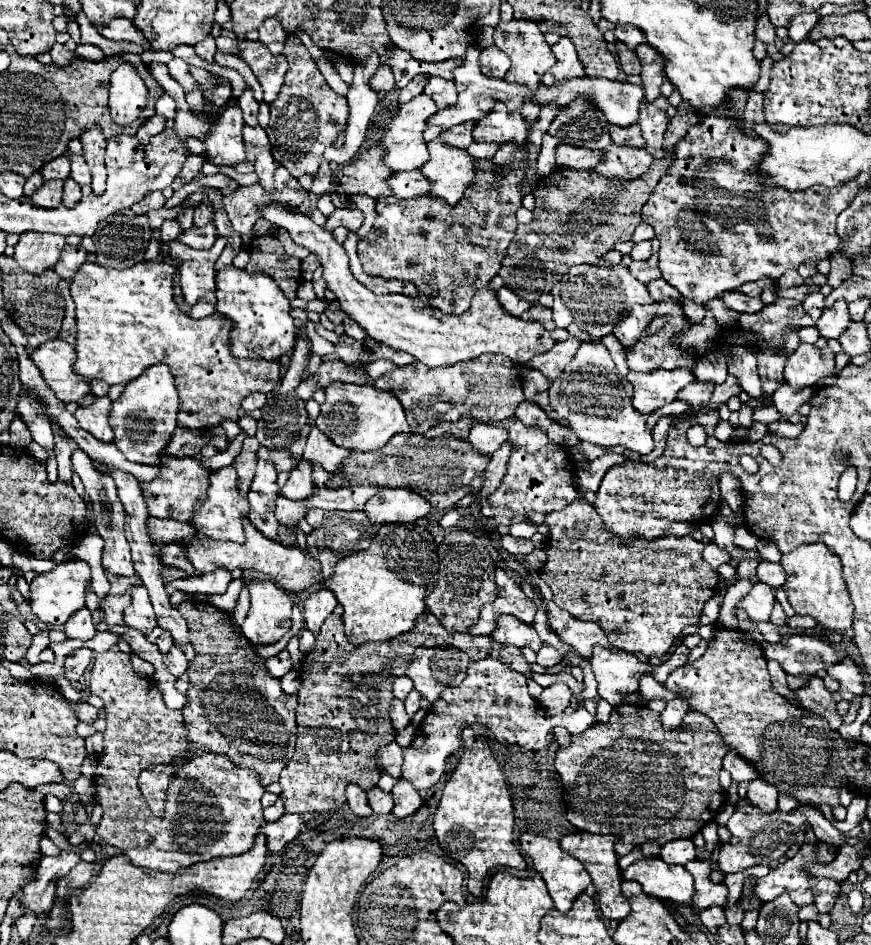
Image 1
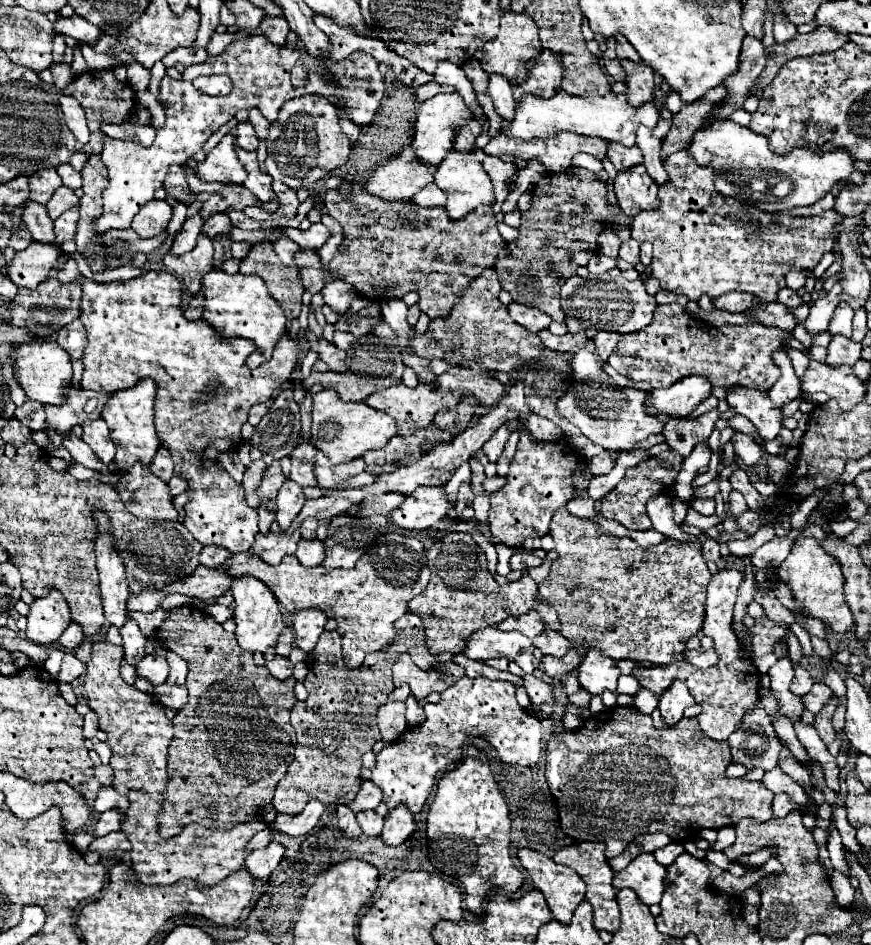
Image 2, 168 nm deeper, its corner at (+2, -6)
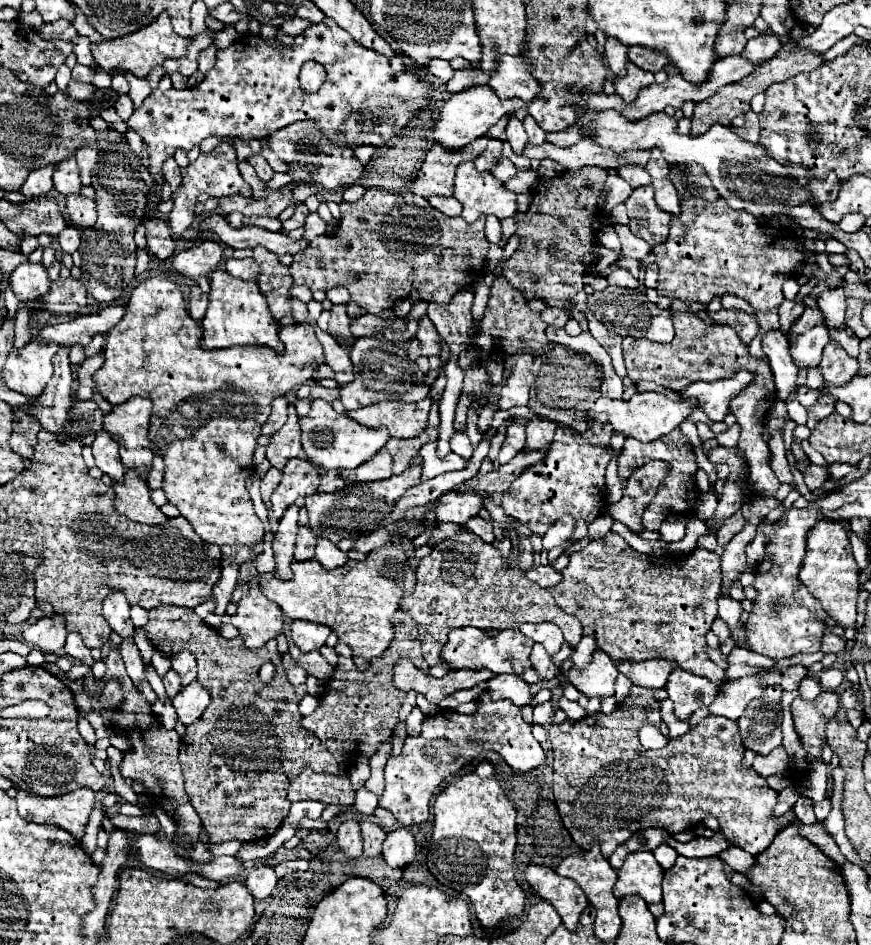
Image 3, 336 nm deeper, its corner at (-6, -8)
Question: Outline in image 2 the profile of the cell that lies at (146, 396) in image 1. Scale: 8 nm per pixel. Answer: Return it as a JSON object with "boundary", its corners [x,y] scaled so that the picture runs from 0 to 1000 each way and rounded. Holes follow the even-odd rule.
{"boundary":[[[166,400],[164,404],[155,406],[148,413],[132,415],[116,436],[116,442],[123,447],[123,451],[127,455],[127,466],[134,472],[132,489],[134,489],[137,497],[148,497],[155,489],[173,491],[173,487],[178,485],[178,480],[185,472],[185,466],[180,463],[180,453],[176,447],[178,417],[180,417],[180,406],[176,404],[176,400],[171,400],[171,402]]]}

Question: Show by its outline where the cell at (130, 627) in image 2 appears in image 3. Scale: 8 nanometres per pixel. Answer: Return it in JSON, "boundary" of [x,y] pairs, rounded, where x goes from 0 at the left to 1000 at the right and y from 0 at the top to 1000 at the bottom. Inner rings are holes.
{"boundary":[[[141,677],[141,681],[137,686],[139,686],[139,694],[141,694],[141,701],[144,701],[148,717],[153,720],[155,728],[162,730],[162,734],[169,741],[169,745],[176,747],[176,743],[180,741],[180,734],[176,732],[176,728],[171,726],[171,722],[166,717],[166,705],[164,705],[164,698],[160,694],[160,688],[157,688],[155,679],[153,677]]]}

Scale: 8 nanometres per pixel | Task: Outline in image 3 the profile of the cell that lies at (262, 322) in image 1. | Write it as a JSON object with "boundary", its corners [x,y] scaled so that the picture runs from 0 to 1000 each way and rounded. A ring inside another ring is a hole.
{"boundary":[[[247,286],[242,290],[242,309],[235,337],[231,339],[233,356],[228,366],[235,370],[242,368],[263,368],[263,366],[309,366],[316,372],[325,372],[325,362],[320,360],[320,341],[309,332],[304,313],[297,309],[295,298],[281,298],[265,292],[258,286]]]}

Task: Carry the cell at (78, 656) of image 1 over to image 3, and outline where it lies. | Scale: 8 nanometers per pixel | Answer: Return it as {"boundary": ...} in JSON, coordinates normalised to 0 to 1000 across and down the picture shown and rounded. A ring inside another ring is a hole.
{"boundary":[[[88,701],[88,703],[77,711],[75,722],[79,724],[79,722],[91,720],[91,717],[98,717],[98,715],[102,715],[102,713],[104,713],[104,707],[102,707],[102,705],[98,705],[98,703],[93,703],[93,701]]]}

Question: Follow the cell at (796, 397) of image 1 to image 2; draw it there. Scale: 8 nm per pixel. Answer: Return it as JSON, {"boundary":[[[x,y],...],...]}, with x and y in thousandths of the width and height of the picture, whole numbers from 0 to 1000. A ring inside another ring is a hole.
{"boundary":[[[901,370],[887,372],[887,381],[890,381],[890,385],[897,389],[897,398],[894,398],[894,402],[885,408],[883,421],[885,421],[885,425],[887,425],[892,432],[899,432],[901,428],[910,425],[910,423],[917,419],[917,415],[920,415],[920,411],[917,411],[917,400],[913,398],[910,387],[908,387],[908,381],[906,381],[906,377],[901,375]]]}

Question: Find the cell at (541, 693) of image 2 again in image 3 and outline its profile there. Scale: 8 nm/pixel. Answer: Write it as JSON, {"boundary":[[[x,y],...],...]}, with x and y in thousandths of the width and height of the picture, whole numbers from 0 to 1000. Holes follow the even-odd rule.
{"boundary":[[[571,713],[559,720],[557,732],[564,737],[564,741],[587,741],[594,747],[603,747],[610,743],[607,724],[600,722],[594,713]]]}

